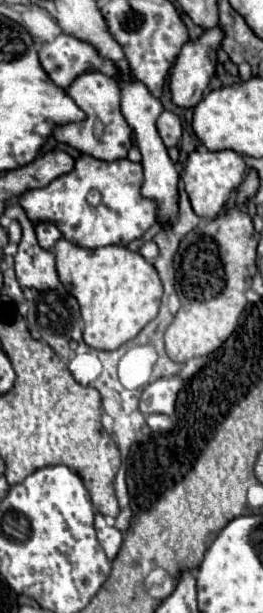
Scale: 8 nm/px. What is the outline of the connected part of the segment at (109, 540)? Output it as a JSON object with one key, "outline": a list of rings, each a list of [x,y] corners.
{"outline":[[[101,513],[95,515],[95,531],[97,531],[97,539],[101,543],[101,547],[105,549],[107,553],[107,559],[113,561],[119,547],[121,547],[121,541],[123,541],[123,535],[115,529],[115,527],[109,527],[105,523],[105,517]]]}

